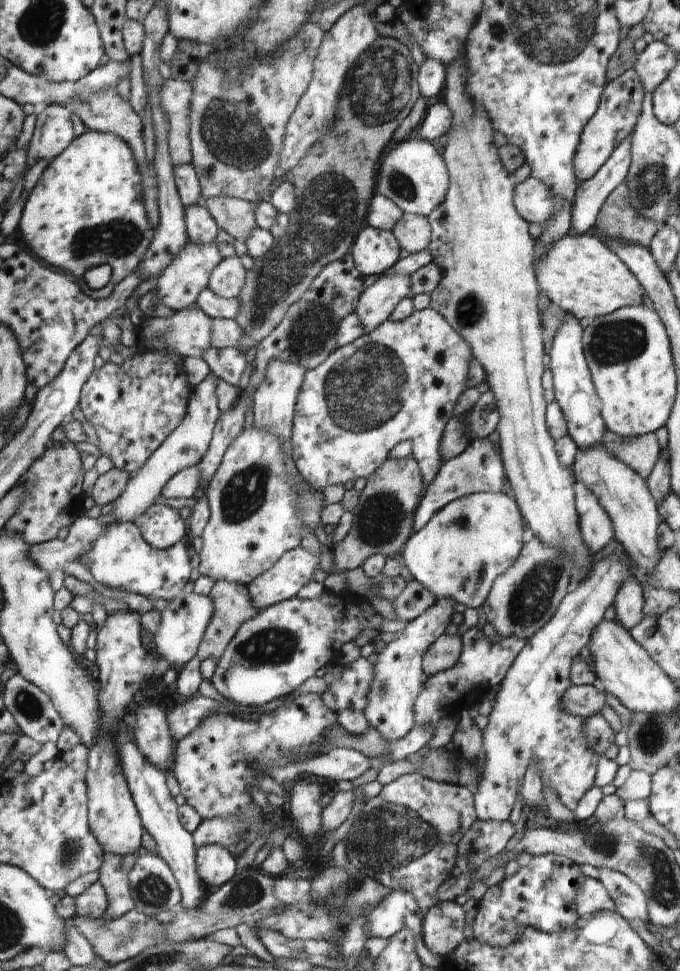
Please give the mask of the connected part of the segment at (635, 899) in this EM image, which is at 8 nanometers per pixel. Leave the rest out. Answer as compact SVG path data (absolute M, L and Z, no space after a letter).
M596 868L598 870L598 882L606 888L610 894L616 911L628 920L642 920L648 923L648 900L642 888L634 884L628 876L616 870L608 868Z

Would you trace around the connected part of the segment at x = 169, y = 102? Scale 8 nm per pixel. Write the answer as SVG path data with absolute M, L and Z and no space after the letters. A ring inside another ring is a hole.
M170 78L162 88L162 104L170 118L170 140L175 166L193 164L193 144L191 140L191 100L193 83Z

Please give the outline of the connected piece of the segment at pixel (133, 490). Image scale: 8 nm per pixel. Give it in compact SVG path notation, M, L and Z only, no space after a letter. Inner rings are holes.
M212 373L202 384L194 388L184 422L152 454L152 458L148 460L144 468L141 468L131 478L127 491L113 503L114 507L111 513L118 518L117 521L139 522L140 517L158 502L160 496L163 496L163 490L174 476L204 460L212 446L218 420L222 418L223 414L220 408L220 398L218 398L218 382L220 382L220 377Z

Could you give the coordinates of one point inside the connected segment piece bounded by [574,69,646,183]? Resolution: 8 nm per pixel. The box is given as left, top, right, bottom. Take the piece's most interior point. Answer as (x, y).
(620, 104)

